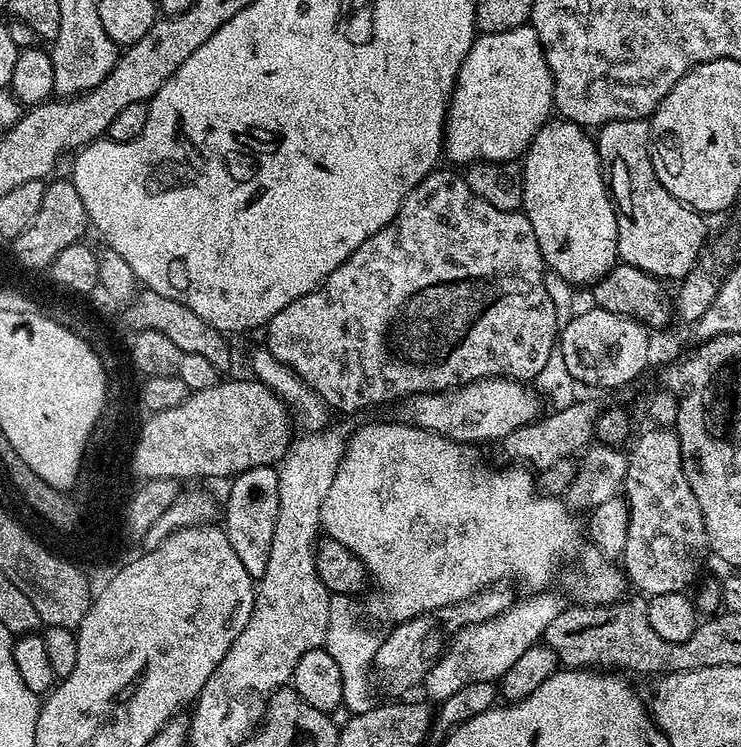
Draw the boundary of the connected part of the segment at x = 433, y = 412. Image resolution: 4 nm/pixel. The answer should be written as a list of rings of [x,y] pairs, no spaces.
[[[491,376],[450,388],[447,392],[414,392],[395,405],[397,424],[411,424],[442,434],[451,440],[477,442],[476,440],[503,441],[505,436],[524,424],[531,424],[541,415],[542,396],[535,387],[504,376]]]

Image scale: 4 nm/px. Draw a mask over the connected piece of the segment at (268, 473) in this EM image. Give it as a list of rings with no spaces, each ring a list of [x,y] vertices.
[[[263,464],[254,470],[241,472],[232,480],[232,489],[222,508],[224,533],[234,546],[234,554],[246,566],[246,574],[259,578],[266,574],[266,562],[270,562],[270,542],[274,538],[274,522],[278,518],[278,471]]]

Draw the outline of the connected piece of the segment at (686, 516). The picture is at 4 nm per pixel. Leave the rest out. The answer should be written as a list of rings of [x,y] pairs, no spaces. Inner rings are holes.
[[[649,427],[650,430],[646,431],[636,442],[633,441],[631,448],[629,449],[628,464],[627,464],[627,474],[624,479],[623,493],[625,500],[628,503],[628,524],[627,524],[627,536],[626,536],[626,546],[620,555],[622,568],[625,573],[627,581],[634,587],[638,588],[647,597],[654,597],[658,594],[666,593],[676,593],[682,592],[690,588],[690,584],[697,578],[705,558],[708,558],[710,549],[708,546],[708,535],[705,532],[705,520],[702,518],[702,510],[699,509],[698,500],[694,496],[692,489],[690,489],[690,484],[686,480],[685,472],[682,470],[681,462],[681,444],[679,436],[668,429],[667,427]]]

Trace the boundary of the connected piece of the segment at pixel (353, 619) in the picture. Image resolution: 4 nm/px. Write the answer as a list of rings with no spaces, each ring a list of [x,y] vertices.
[[[330,594],[330,620],[327,623],[326,638],[323,647],[338,665],[342,675],[343,707],[356,715],[364,713],[374,706],[370,670],[373,671],[379,644],[379,635],[362,626],[354,608],[353,597]]]

